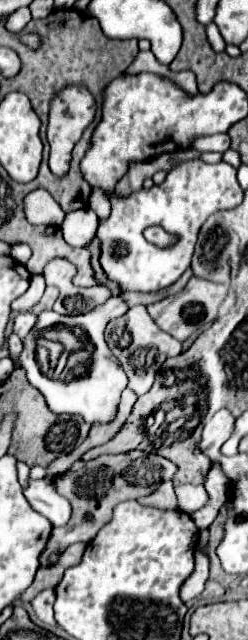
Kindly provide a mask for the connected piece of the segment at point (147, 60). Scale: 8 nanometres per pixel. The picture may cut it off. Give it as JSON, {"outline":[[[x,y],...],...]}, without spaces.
{"outline":[[[139,52],[139,56],[133,60],[133,64],[127,68],[127,72],[155,72],[155,74],[165,74],[169,76],[171,74],[171,68],[165,64],[161,64],[151,52]]]}

